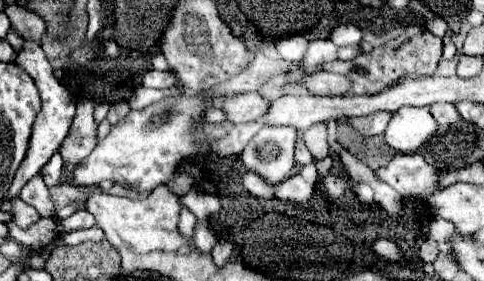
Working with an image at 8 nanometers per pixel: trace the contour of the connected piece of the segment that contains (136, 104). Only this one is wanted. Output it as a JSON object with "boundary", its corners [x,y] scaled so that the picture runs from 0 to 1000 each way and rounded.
{"boundary":[[[287,310],[279,331],[275,331],[275,345],[271,345],[271,359],[267,359],[267,374],[271,374],[271,388],[295,388],[295,381],[304,381],[304,374],[312,374],[312,367],[324,367],[324,359],[333,359],[337,345],[349,345],[353,338],[353,324],[324,324],[324,317],[304,317],[304,310]]]}

